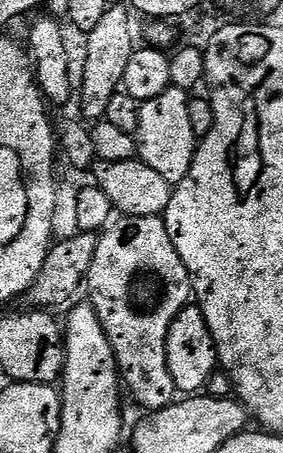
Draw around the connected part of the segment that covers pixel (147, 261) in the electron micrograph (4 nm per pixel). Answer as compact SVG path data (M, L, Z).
M120 216L111 226L103 229L100 241L98 242L98 250L94 250L94 262L88 271L88 279L86 281L86 292L89 292L90 303L96 309L98 318L102 322L102 326L106 330L106 338L110 342L110 346L116 355L116 366L120 370L120 379L123 387L128 388L128 392L141 404L142 407L148 408L144 410L155 410L157 408L165 408L170 406L177 399L178 393L174 386L174 378L170 376L170 366L166 360L166 340L168 331L174 322L174 318L178 318L181 310L189 307L190 301L193 299L192 279L186 270L186 266L182 262L182 258L178 258L178 250L174 246L174 242L170 242L170 234L166 230L163 219L158 216L147 216L146 218L138 218L137 216Z

